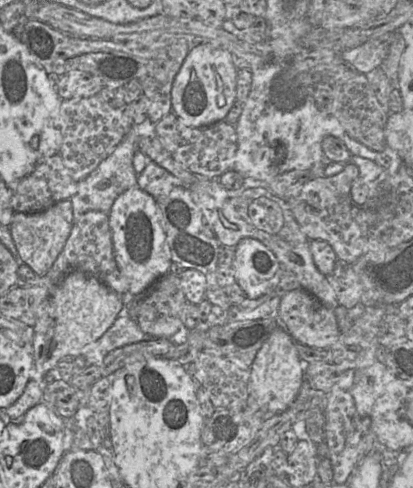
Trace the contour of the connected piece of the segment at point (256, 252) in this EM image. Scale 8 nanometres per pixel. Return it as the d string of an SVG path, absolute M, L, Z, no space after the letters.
M243 238L234 249L234 278L249 299L267 294L282 271L275 254L254 238Z

